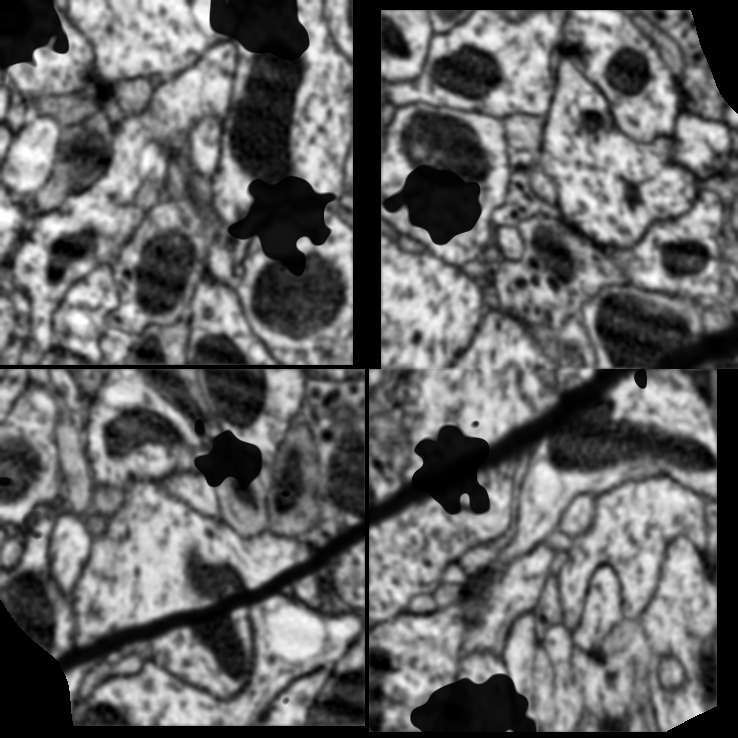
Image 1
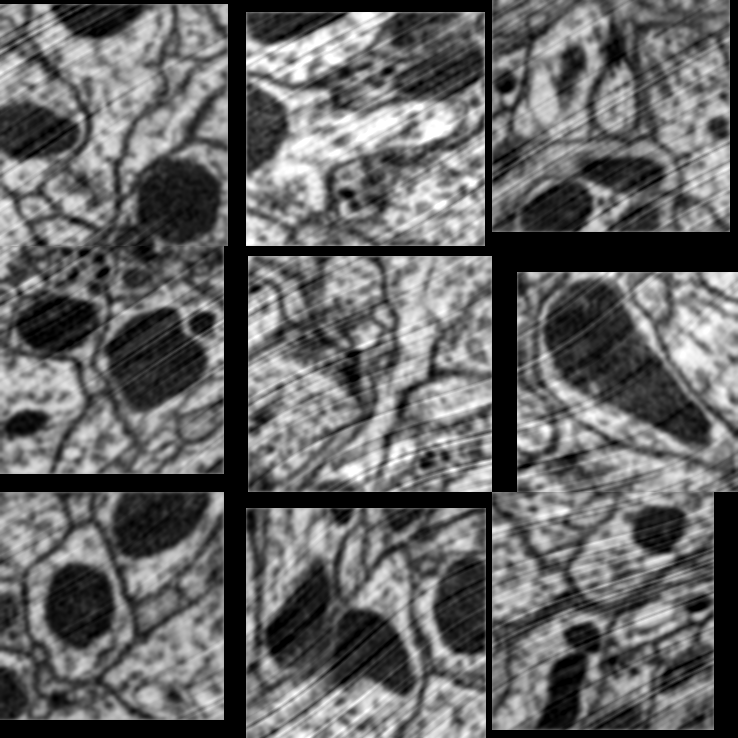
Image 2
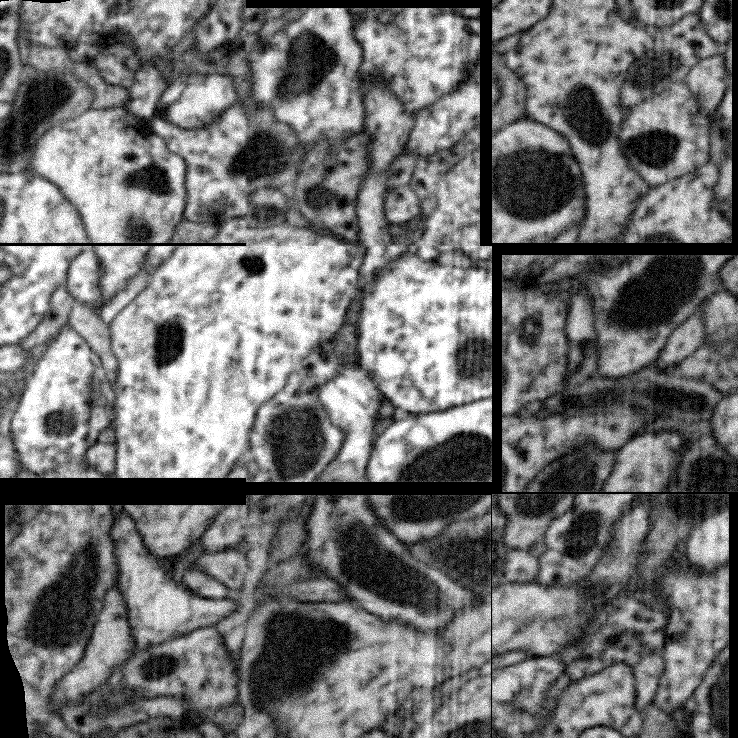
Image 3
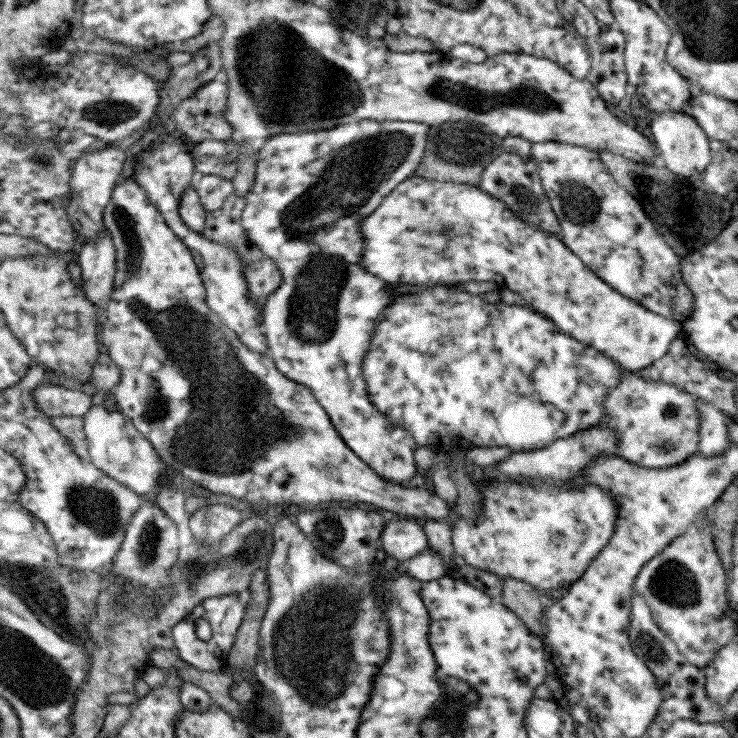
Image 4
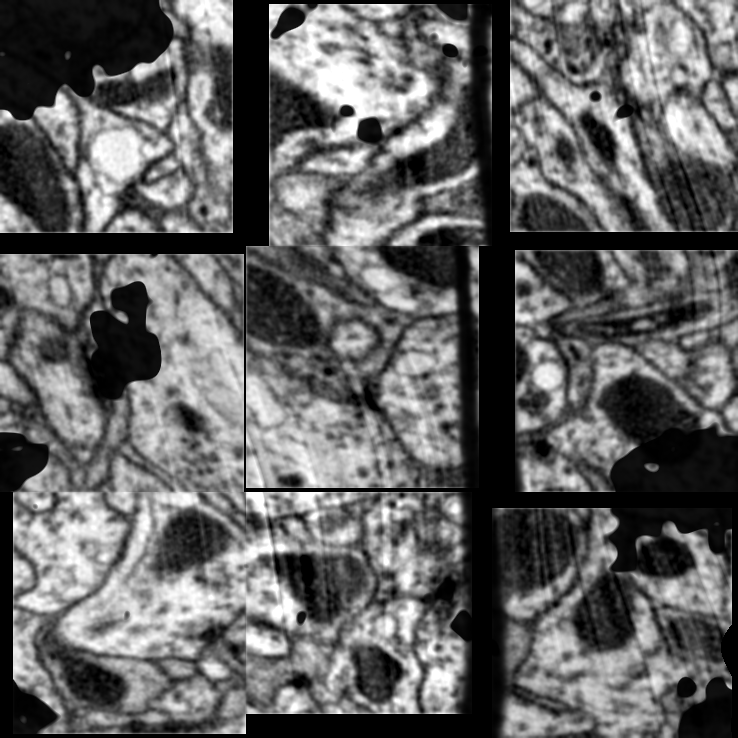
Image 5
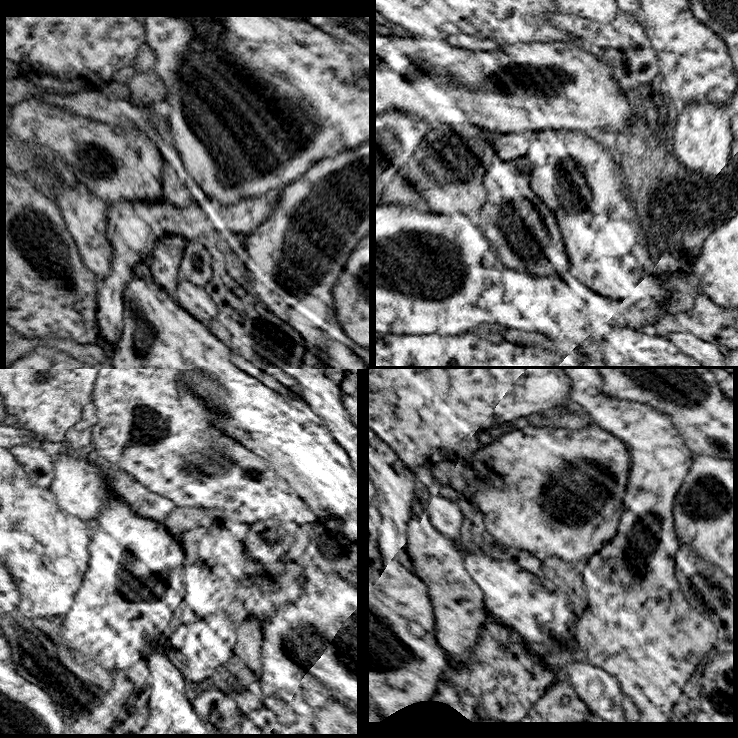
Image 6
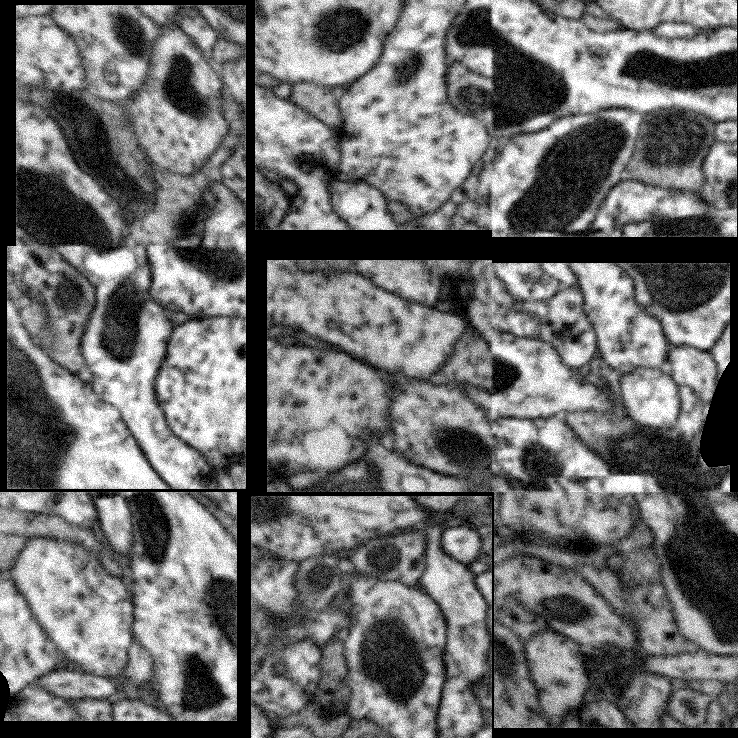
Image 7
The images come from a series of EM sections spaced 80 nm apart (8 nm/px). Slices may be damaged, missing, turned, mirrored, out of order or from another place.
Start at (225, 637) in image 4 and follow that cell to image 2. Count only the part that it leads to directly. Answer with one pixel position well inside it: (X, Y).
(219, 390)

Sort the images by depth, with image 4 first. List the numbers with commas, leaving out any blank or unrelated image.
4, 7, 6, 3, 5, 1, 2

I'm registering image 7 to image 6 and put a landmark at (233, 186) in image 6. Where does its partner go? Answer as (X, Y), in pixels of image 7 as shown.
(734, 646)

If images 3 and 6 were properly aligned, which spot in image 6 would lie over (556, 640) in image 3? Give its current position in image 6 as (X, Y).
(546, 61)

